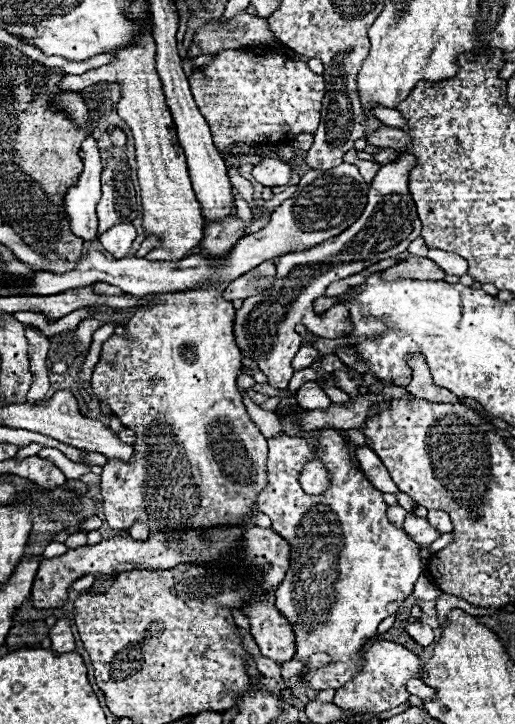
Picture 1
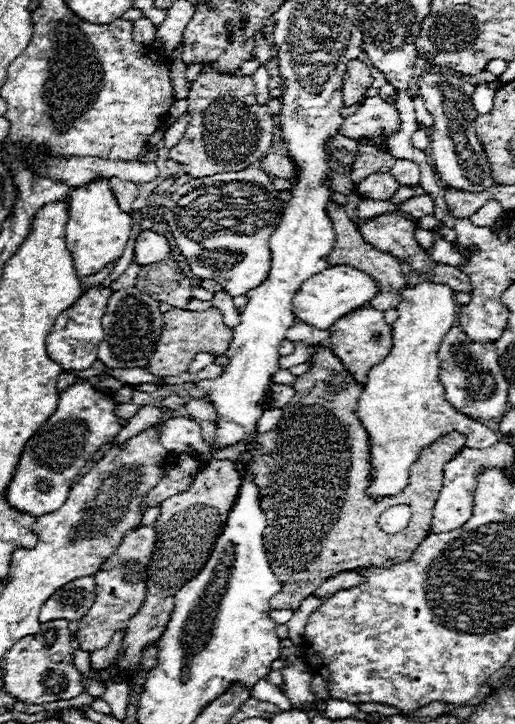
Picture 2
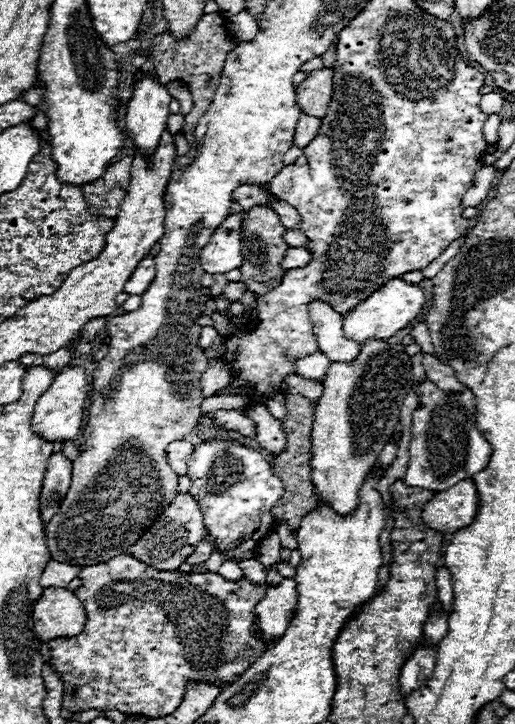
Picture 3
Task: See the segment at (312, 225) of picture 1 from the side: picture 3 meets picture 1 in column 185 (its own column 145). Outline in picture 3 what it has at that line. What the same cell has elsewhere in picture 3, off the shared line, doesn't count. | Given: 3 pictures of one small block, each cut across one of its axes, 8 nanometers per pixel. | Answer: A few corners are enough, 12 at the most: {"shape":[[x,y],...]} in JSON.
{"shape":[[142,260],[124,286],[128,294],[144,294],[156,276],[154,260]]}

